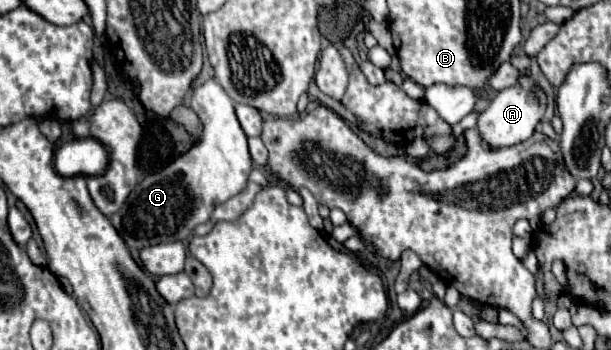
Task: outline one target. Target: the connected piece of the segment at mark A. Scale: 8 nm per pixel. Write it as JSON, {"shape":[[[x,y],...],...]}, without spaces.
{"shape":[[[520,74],[518,82],[510,88],[500,90],[490,106],[480,114],[478,118],[478,132],[486,146],[490,148],[502,148],[512,146],[518,142],[524,142],[530,138],[536,130],[536,124],[542,120],[546,110],[546,96],[536,96],[536,82],[528,74]]]}

